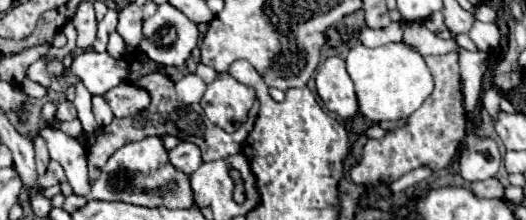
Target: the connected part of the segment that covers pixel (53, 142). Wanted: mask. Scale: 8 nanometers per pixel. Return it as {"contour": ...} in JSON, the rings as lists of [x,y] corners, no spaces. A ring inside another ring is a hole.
{"contour":[[[41,127],[37,131],[45,141],[47,141],[47,149],[49,155],[61,163],[61,167],[65,169],[67,181],[73,187],[75,195],[89,195],[91,191],[91,183],[87,177],[87,151],[85,147],[65,135],[63,131],[55,131],[49,127]]]}

